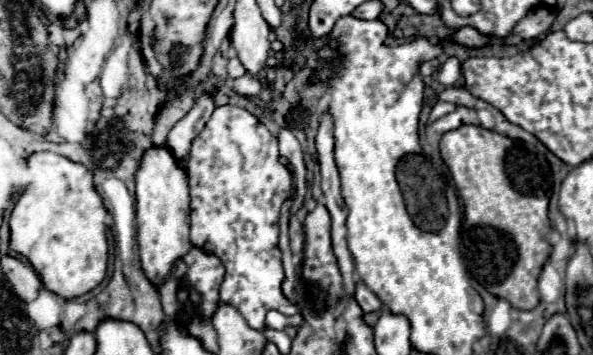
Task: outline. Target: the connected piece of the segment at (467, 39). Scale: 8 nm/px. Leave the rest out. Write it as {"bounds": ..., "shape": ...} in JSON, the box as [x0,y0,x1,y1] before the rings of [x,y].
{"bounds":[447,27,489,47],"shape":[[[461,27],[447,39],[453,43],[459,43],[459,45],[467,45],[467,47],[481,47],[481,45],[485,45],[485,41],[489,41],[489,37],[485,37],[483,33],[479,33],[473,27]]]}

